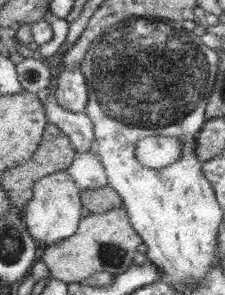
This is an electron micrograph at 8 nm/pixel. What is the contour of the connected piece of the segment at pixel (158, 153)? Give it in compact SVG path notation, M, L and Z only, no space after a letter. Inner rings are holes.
M149 136L137 144L136 160L151 169L161 169L179 159L182 145L175 137Z

